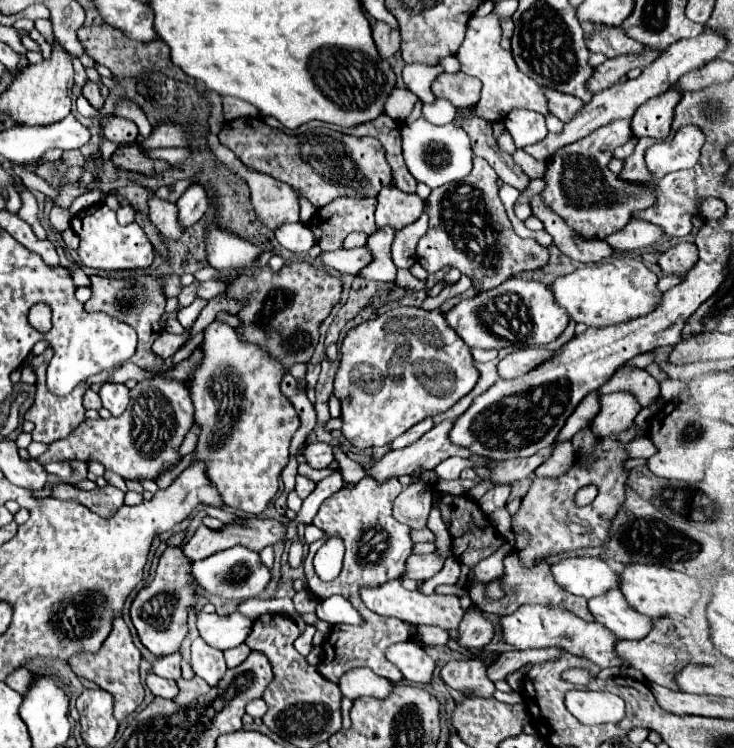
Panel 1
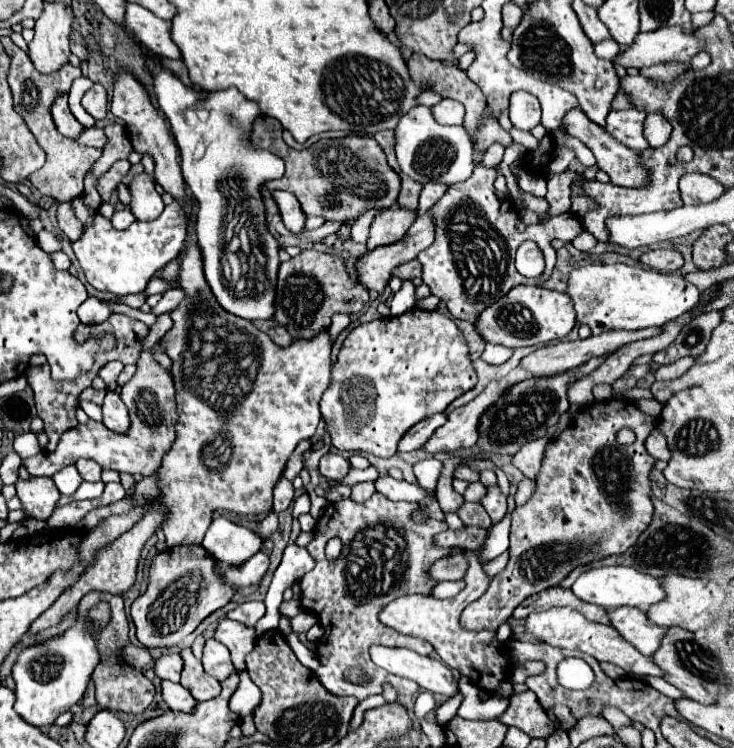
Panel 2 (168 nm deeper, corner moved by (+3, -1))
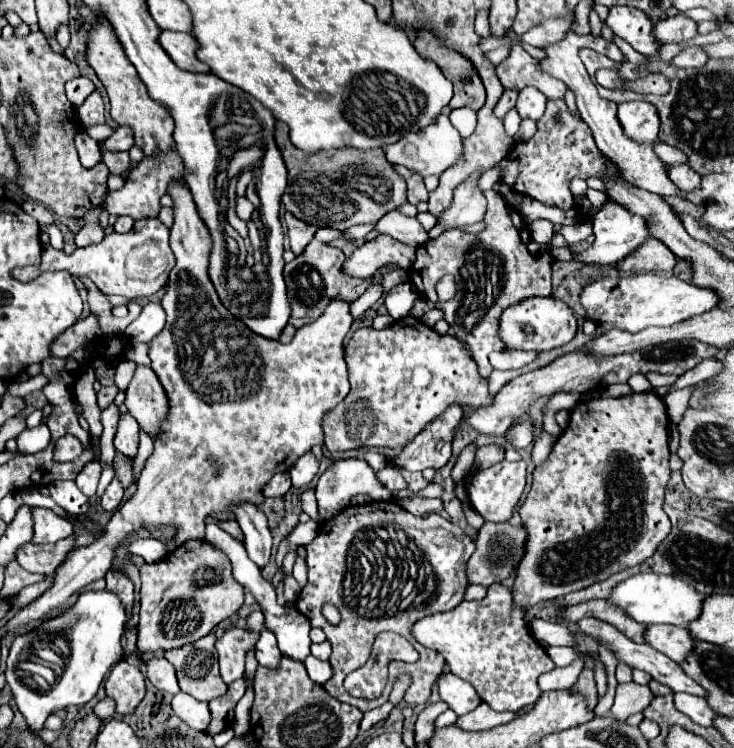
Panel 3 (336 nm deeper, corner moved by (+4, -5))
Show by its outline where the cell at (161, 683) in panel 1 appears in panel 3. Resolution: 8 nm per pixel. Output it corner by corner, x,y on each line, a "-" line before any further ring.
182,691
174,695
172,699
172,709
174,713
192,729
196,731
206,731
206,727
210,725
210,711
208,711
208,703
200,703
194,701
194,697
184,695

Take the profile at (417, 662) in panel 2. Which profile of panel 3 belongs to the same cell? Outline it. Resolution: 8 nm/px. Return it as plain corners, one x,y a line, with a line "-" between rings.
452,673
440,675
438,689
440,689
442,701
446,701
448,707
456,715
466,715
472,709
476,709
478,703
480,703
478,693
474,691
474,687
470,683
466,683
466,681
462,681
460,677
452,675

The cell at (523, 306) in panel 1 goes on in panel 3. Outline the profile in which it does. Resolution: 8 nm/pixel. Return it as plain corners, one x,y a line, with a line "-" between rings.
532,297
532,299
524,299
518,305
508,307
502,313
502,321
500,321
500,337
504,339
504,343
512,349
524,349
524,351
550,351
556,347
562,347
566,343
570,343
576,335
576,317
574,311
554,299
554,297

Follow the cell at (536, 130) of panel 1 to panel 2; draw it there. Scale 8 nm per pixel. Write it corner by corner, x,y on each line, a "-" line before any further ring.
517,91
511,95
509,105
509,119
513,127
521,131
531,131
541,121
541,105
535,99
535,95
529,95
525,91

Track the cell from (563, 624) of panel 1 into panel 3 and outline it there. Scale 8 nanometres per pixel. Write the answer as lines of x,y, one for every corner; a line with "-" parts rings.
584,617
584,619
580,619
580,621
578,621
578,629
580,629
580,633
582,633
582,635
594,637
594,639
598,639
598,637
600,637
600,639
602,639
602,645
604,645
604,647
608,647
608,649
612,649
612,651
616,653
618,661
628,663
632,669
642,669
642,671
650,673
658,683
668,685
674,693
682,691
682,693
690,693
690,695
698,695
698,697
706,697
706,691
702,691
702,687
698,687
698,683
694,683
694,679
690,679
688,675
684,675
682,667
680,667
676,661
672,661
670,657
662,655
660,651
654,651
654,647
650,647
650,645
634,643
632,639
628,639
626,635
622,635
622,633
620,633
616,627
612,627
610,623
598,621
598,619
594,619
594,617

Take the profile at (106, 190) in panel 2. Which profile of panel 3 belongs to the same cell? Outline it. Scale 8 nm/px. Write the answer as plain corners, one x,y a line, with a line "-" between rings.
102,149
102,161
106,163
106,167
110,169
110,173
114,175
124,175
130,167
130,157
128,151
110,151
110,149

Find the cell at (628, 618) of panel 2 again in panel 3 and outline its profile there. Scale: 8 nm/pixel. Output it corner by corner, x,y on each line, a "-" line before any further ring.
648,625
646,629
646,641
654,649
662,651
676,663
682,663
690,651
694,651
696,639
690,635
686,627
674,627
674,625

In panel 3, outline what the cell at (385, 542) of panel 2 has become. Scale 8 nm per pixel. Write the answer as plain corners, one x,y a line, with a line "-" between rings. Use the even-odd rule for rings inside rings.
396,501
350,505
326,521
324,527
318,529
318,537
306,545
308,583
296,599
296,609
308,617
312,627
320,627
332,645
330,665
334,667
334,677
324,689
338,701
354,705
360,711
370,711
388,701
396,675
408,671
412,675
412,685
404,701
408,705
426,703
446,661
440,653
418,645
410,635
410,627
426,615
450,611
464,601
466,587
470,585
466,579
466,563
472,553
474,543
458,525
436,513
416,517
-
324,603
334,603
338,607
342,615
340,625
330,625
324,619
320,613
-
382,631
394,631
406,637
420,653
420,659
416,663
390,662
388,685
382,697
374,701
356,699
344,689
344,677
368,661
372,643

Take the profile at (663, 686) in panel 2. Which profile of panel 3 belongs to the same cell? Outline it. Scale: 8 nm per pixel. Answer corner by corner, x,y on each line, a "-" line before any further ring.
676,693
674,695
674,703
676,707
688,715
694,723
698,723
700,727
712,727
714,719
718,717
718,713
714,713
712,709
708,709
708,703
696,695
688,695
688,693

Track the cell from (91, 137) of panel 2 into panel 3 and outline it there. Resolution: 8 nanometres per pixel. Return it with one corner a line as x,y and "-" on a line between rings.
118,127
110,139
104,141
104,147
110,151
128,151
134,145
134,133
130,127

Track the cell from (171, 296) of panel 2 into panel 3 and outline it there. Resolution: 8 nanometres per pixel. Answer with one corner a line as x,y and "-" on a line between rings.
148,303
142,307
140,317
128,325
124,335
130,341
150,343
150,339
156,337
160,331
162,331
162,305

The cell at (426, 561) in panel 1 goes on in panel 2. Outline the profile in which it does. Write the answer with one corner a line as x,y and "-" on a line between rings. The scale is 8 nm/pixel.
453,555
433,563
429,567
429,575
435,581
455,581
455,579
463,579
465,567
467,567
467,561
463,559
463,555

